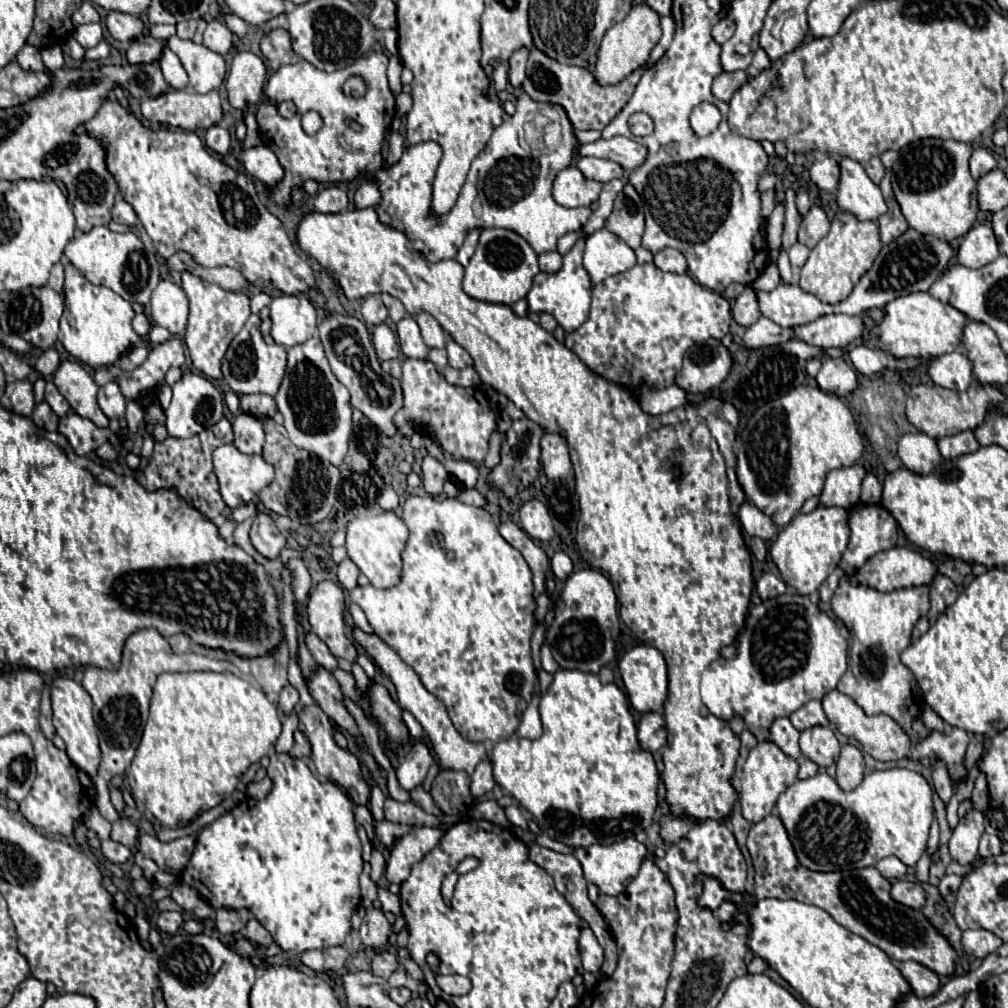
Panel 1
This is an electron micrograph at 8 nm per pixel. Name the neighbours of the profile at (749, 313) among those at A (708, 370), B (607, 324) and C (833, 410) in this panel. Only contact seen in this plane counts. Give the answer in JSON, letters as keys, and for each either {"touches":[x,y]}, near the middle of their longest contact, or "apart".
{"A":"apart","B":{"touches":[730,311]},"C":"apart"}

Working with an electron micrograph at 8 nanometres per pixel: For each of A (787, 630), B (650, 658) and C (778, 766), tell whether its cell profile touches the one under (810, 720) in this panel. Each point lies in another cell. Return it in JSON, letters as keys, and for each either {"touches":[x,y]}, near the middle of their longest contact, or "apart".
{"A":{"touches":[804,704]},"B":"apart","C":"apart"}

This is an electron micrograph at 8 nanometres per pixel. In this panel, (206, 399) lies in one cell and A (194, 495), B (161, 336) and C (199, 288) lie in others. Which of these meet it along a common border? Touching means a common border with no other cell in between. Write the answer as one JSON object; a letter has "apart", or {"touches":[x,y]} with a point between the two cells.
{"A":{"touches":[197,432]},"B":"apart","C":{"touches":[206,377]}}

